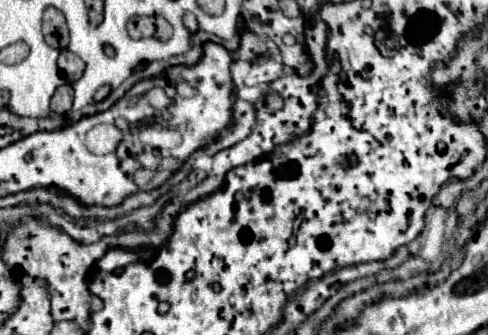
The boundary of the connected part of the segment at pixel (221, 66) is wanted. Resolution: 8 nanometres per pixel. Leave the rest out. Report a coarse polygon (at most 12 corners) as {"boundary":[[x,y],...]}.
{"boundary":[[203,47],[195,67],[171,67],[197,89],[185,99],[179,161],[233,121],[231,53]]}

